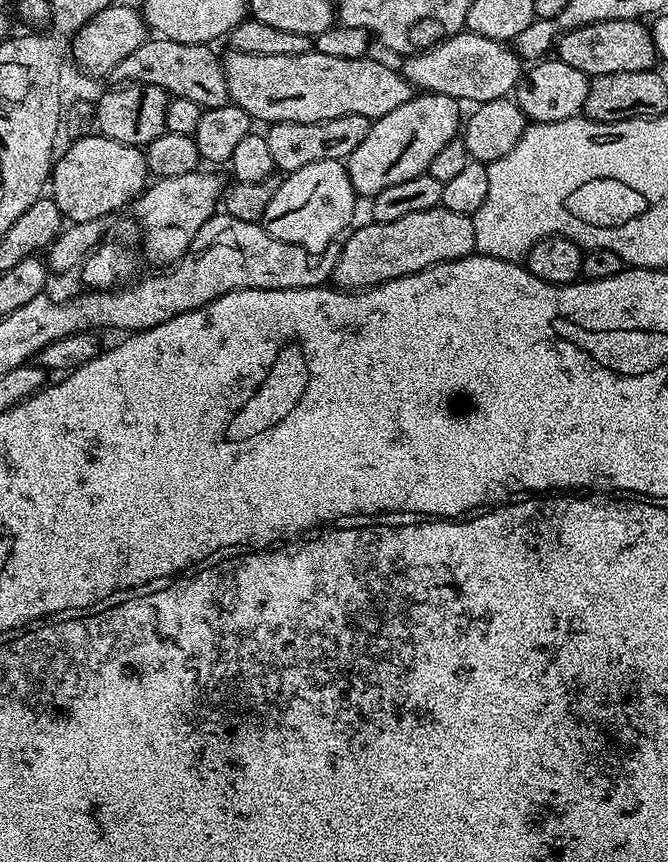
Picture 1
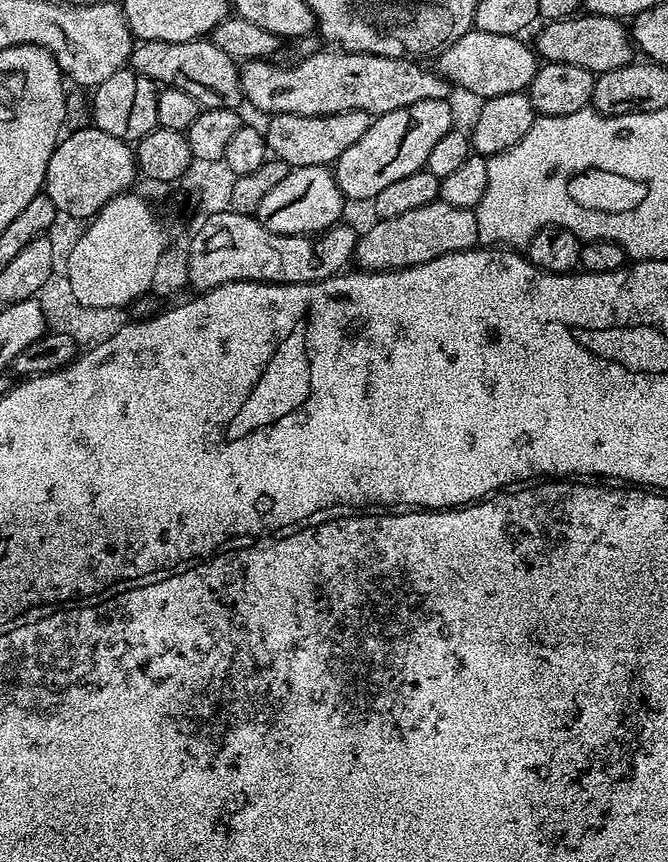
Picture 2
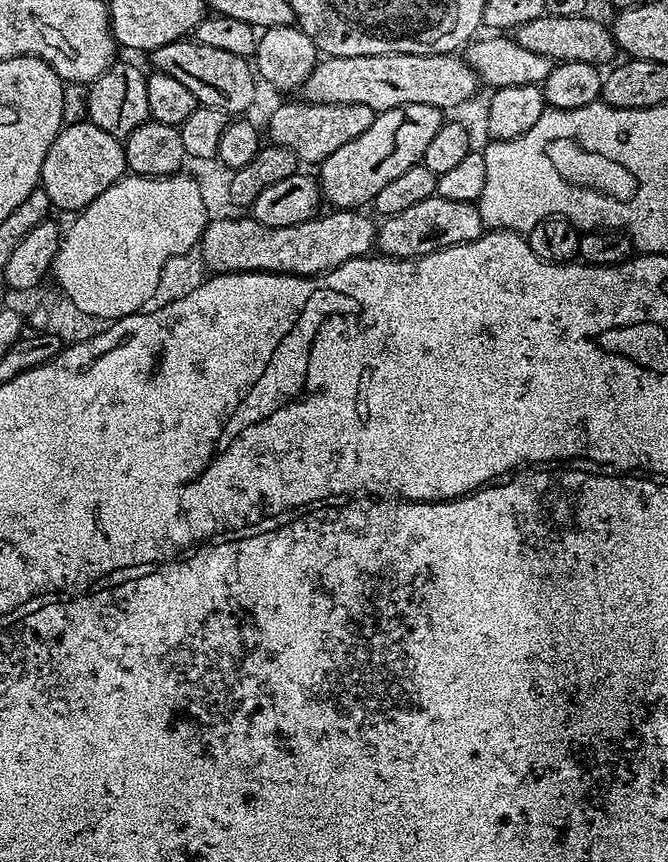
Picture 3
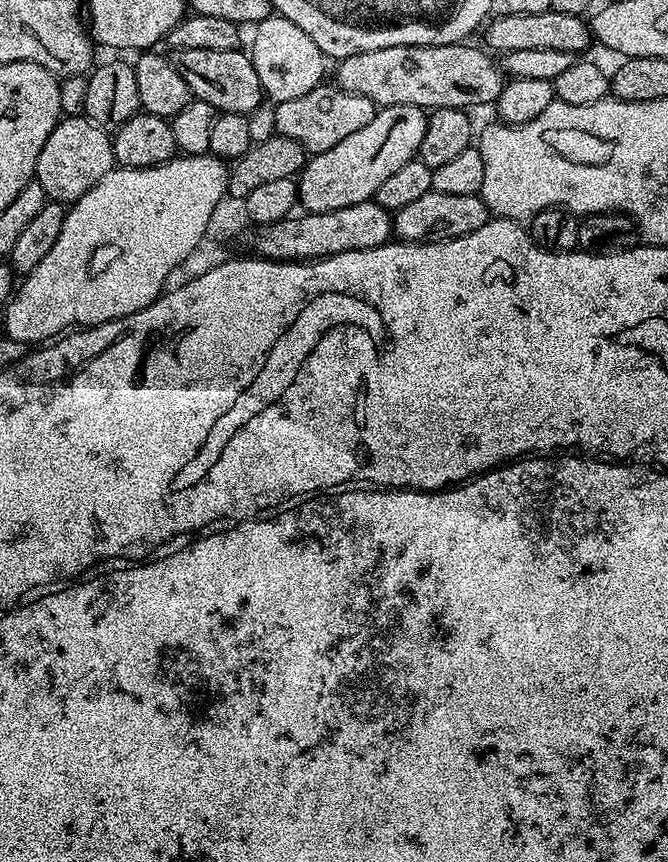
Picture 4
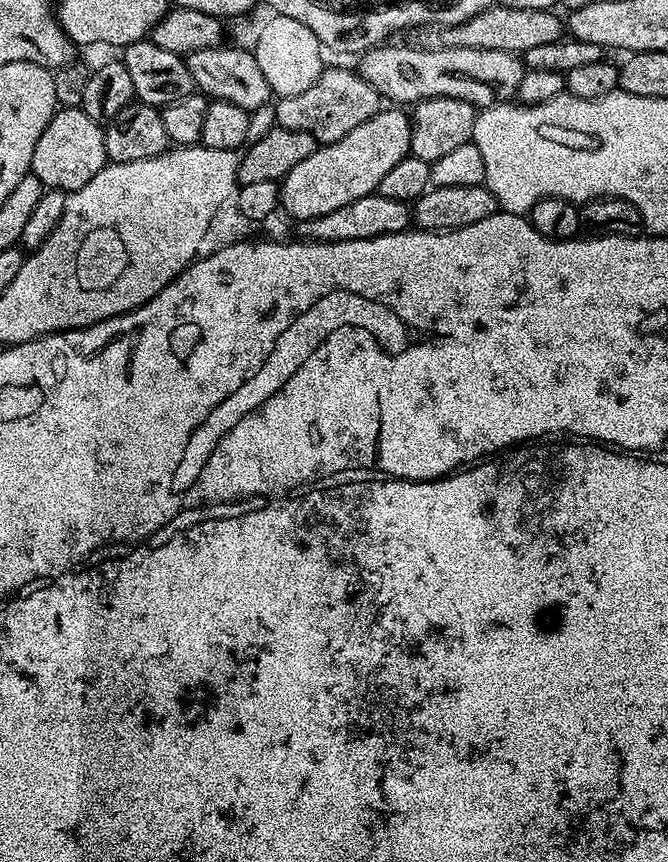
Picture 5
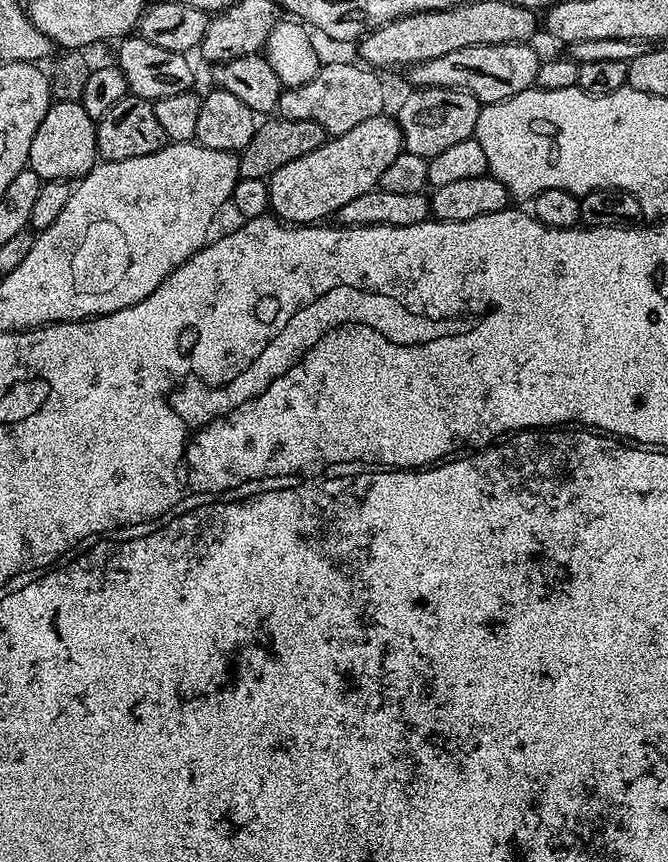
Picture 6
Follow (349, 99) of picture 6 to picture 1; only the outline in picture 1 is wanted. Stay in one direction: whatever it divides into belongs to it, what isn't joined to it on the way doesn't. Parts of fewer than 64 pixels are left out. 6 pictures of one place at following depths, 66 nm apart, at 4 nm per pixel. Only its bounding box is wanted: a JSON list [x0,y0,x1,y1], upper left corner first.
[266,114,372,174]

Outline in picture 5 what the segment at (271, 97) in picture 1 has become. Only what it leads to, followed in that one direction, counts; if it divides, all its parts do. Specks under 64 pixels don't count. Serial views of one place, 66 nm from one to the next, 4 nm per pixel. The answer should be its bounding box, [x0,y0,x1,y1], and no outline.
[358,42,526,110]

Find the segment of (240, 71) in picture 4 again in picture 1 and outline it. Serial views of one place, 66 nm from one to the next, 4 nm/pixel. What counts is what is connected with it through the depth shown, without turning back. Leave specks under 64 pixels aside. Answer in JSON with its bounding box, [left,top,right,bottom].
[110,38,230,109]

